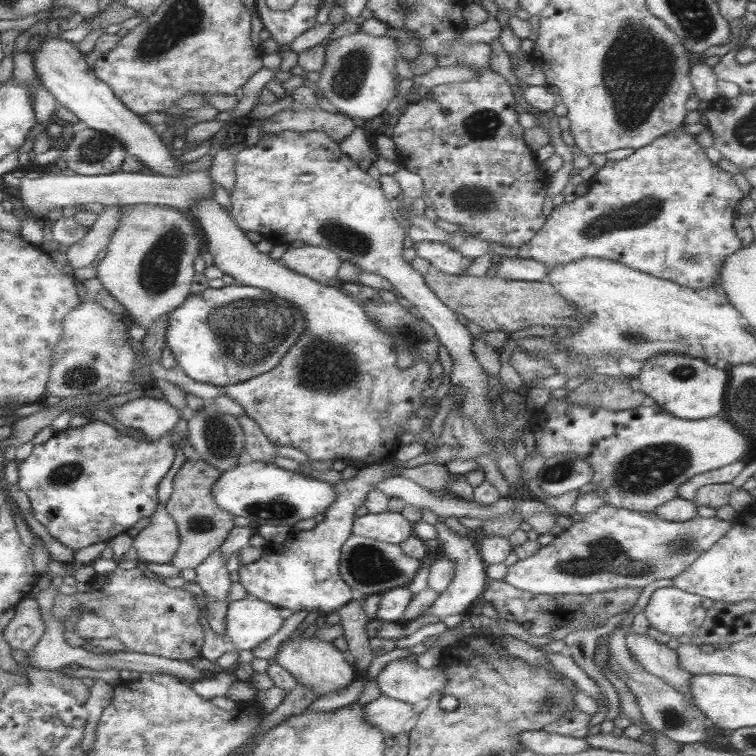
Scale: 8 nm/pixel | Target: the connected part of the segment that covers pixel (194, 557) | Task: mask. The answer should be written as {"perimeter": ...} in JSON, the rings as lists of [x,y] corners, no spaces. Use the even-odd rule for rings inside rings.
{"perimeter":[[[185,460],[172,478],[172,492],[164,507],[176,524],[178,547],[169,564],[179,571],[195,569],[218,546],[233,526],[233,514],[220,509],[213,500],[212,486],[222,472],[201,460]]]}

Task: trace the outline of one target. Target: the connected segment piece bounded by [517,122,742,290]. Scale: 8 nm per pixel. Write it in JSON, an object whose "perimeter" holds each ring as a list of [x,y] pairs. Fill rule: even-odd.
{"perimeter":[[[683,122],[673,130],[662,134],[641,148],[634,149],[634,152],[619,161],[609,161],[597,169],[593,179],[588,181],[588,187],[584,195],[575,198],[567,198],[565,202],[552,208],[549,215],[545,217],[541,228],[525,243],[518,246],[517,257],[533,259],[541,262],[545,267],[551,268],[557,265],[577,260],[578,258],[606,258],[631,268],[631,270],[641,271],[643,274],[653,275],[655,278],[662,278],[669,282],[677,283],[678,286],[688,287],[692,290],[702,290],[717,283],[720,268],[725,258],[733,254],[741,247],[741,241],[737,238],[732,220],[737,213],[737,203],[742,198],[742,193],[735,181],[731,177],[731,173],[720,169],[716,163],[712,163],[705,157],[703,147],[701,147],[693,139],[693,135],[685,133],[683,130]]]}

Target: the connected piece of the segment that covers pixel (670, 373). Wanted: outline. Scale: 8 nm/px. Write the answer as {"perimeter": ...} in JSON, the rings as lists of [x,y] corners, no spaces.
{"perimeter":[[[657,354],[643,362],[639,374],[639,392],[653,404],[659,405],[675,418],[702,419],[717,416],[723,408],[724,388],[728,379],[726,369],[708,366],[699,358],[677,356],[677,354]]]}

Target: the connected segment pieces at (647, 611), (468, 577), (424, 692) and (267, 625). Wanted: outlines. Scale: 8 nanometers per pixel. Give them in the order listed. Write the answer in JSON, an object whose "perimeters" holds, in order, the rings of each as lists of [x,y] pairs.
{"perimeters":[[[[677,587],[656,588],[642,609],[649,627],[664,632],[670,639],[688,634],[705,616],[700,597]]],[[[437,521],[433,526],[437,531],[437,539],[435,540],[438,542],[442,556],[453,563],[453,579],[445,587],[445,590],[440,592],[434,601],[431,601],[431,604],[425,609],[423,615],[435,616],[437,620],[441,621],[445,616],[459,614],[461,610],[465,610],[467,606],[471,606],[470,604],[475,602],[475,600],[479,600],[479,596],[483,592],[488,579],[485,574],[487,568],[479,558],[478,552],[471,541],[465,536],[457,536],[440,521]]],[[[399,658],[378,672],[376,682],[381,695],[405,702],[419,712],[429,695],[444,683],[444,674],[439,667],[427,670],[406,658]]],[[[247,595],[241,600],[228,603],[226,608],[224,640],[232,642],[240,650],[251,650],[272,634],[275,634],[283,624],[284,609],[273,606],[268,602],[257,600],[254,596]]]]}

